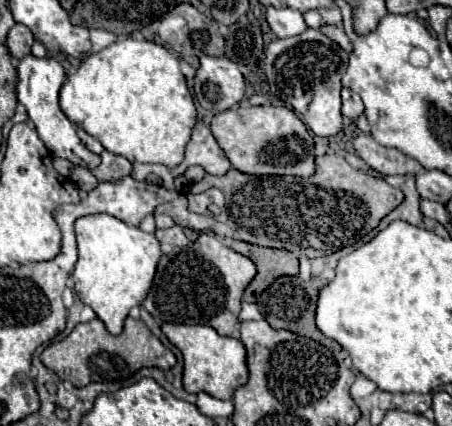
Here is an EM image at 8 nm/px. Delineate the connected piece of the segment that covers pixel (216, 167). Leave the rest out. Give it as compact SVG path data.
M196 124L192 130L192 138L186 146L186 156L182 164L176 168L178 174L184 174L186 168L190 166L202 166L208 174L222 176L226 174L232 166L226 154L222 154L222 148L218 146L216 138L212 136L210 128L206 124Z

